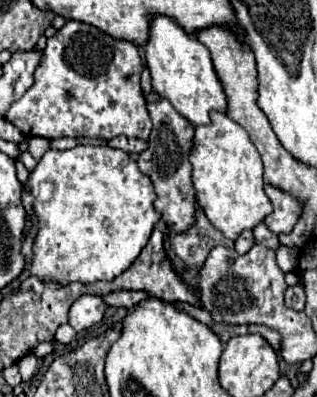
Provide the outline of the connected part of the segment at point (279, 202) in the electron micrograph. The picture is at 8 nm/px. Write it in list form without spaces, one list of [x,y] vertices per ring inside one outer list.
[[[265,185],[265,193],[273,203],[273,213],[265,217],[265,225],[277,235],[293,231],[297,219],[301,217],[301,201],[273,185]]]

